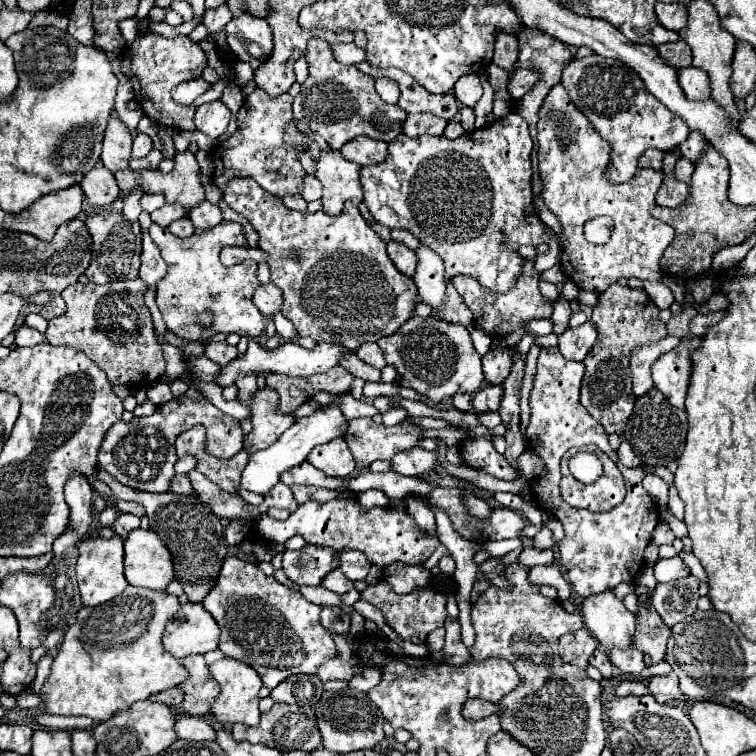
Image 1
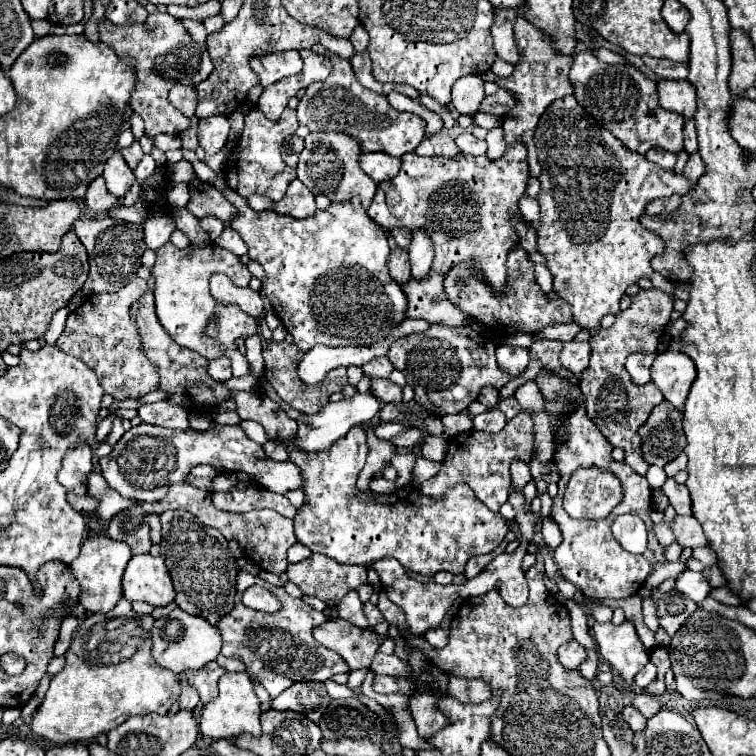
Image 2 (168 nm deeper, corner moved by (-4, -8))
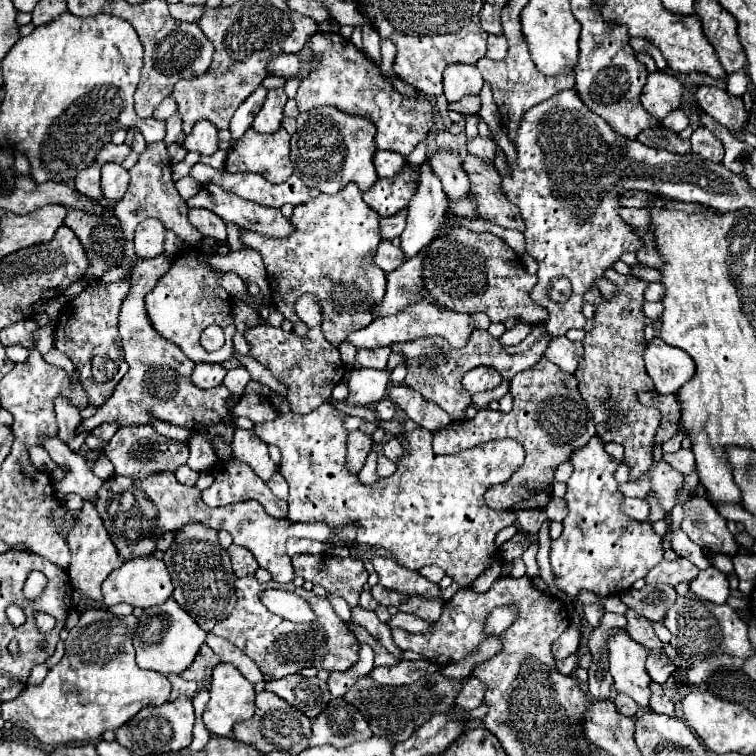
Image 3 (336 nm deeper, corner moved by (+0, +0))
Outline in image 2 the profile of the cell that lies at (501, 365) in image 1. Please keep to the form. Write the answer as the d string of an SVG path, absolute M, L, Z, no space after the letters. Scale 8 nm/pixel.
M498 346L496 348L496 362L502 370L506 370L506 374L510 374L512 378L520 376L526 366L528 366L528 350L526 348L518 348L518 346Z

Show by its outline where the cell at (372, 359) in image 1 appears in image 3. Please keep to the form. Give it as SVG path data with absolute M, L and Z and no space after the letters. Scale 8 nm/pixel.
M390 346L388 348L378 348L378 350L358 350L356 360L360 362L360 366L364 368L376 368L376 370L384 370L386 362L388 362L388 354L390 354Z

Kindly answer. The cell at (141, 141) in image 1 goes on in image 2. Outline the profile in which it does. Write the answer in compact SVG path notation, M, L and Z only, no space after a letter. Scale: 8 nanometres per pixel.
M134 142L134 144L132 144L132 146L128 146L128 148L122 148L120 152L122 152L122 156L124 156L126 164L128 164L132 170L138 166L138 162L140 162L140 160L142 160L142 156L144 156L144 152L142 152L142 148L140 148L140 144L138 144L138 142Z

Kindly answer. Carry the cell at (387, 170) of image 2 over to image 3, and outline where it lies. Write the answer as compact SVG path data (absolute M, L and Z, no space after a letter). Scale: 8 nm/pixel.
M378 150L374 156L374 166L380 178L392 178L406 166L406 158L402 158L402 154Z

